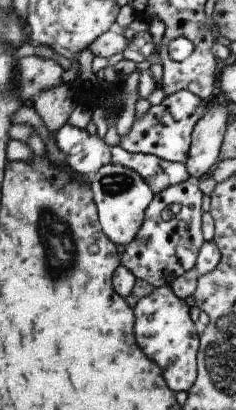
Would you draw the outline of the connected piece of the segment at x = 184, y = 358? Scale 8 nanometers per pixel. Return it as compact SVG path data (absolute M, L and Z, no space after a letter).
M170 286L156 287L150 294L143 296L133 308L135 312L135 339L144 354L153 360L162 371L166 384L176 393L184 390L188 392L194 386L197 377L197 352L199 349L199 335L190 317L190 309L184 299L174 294Z

